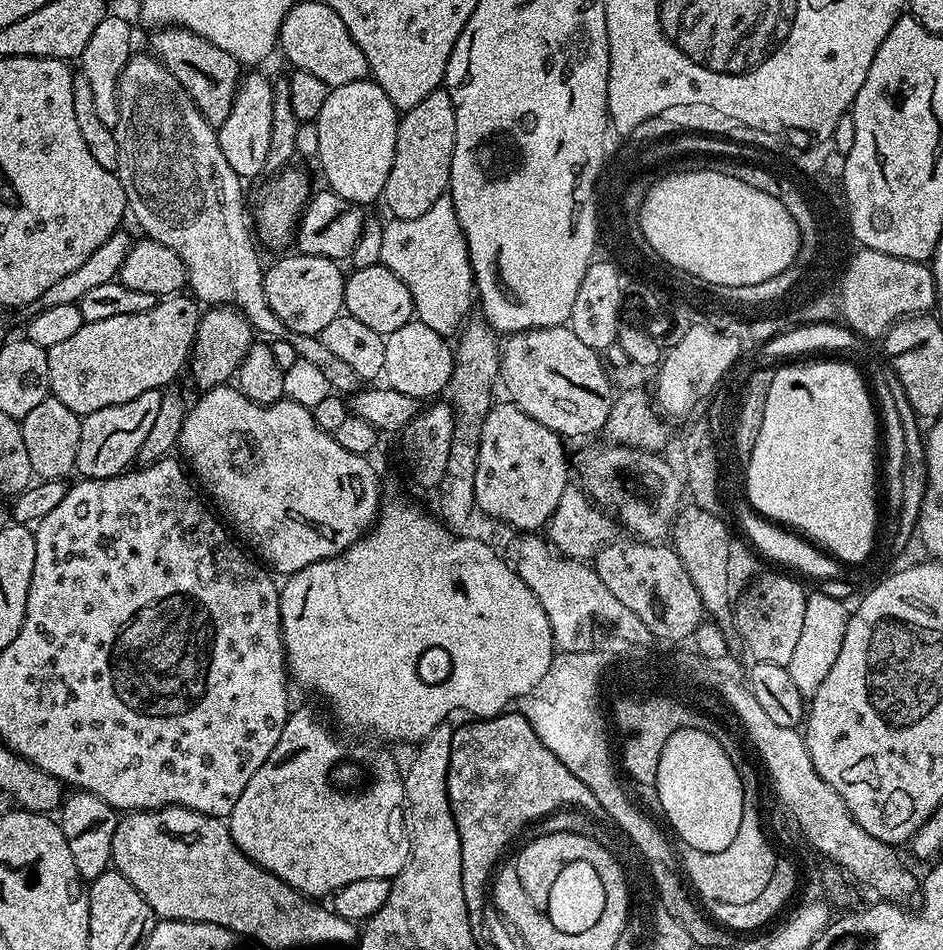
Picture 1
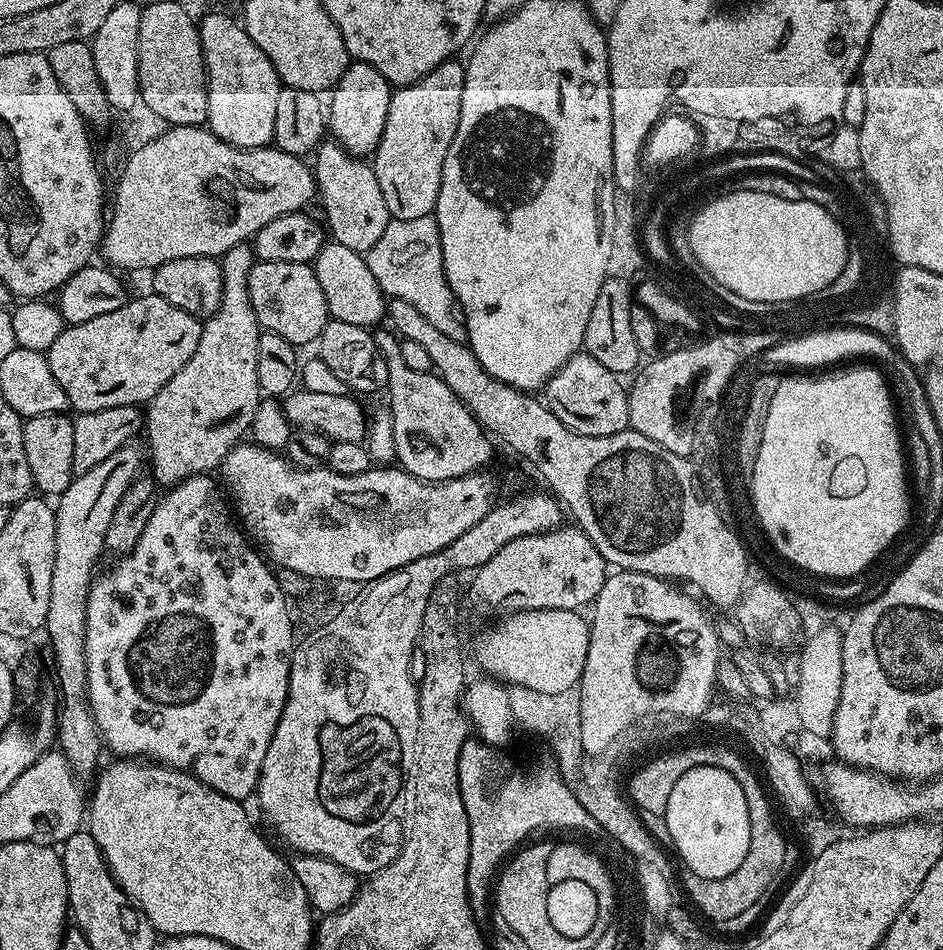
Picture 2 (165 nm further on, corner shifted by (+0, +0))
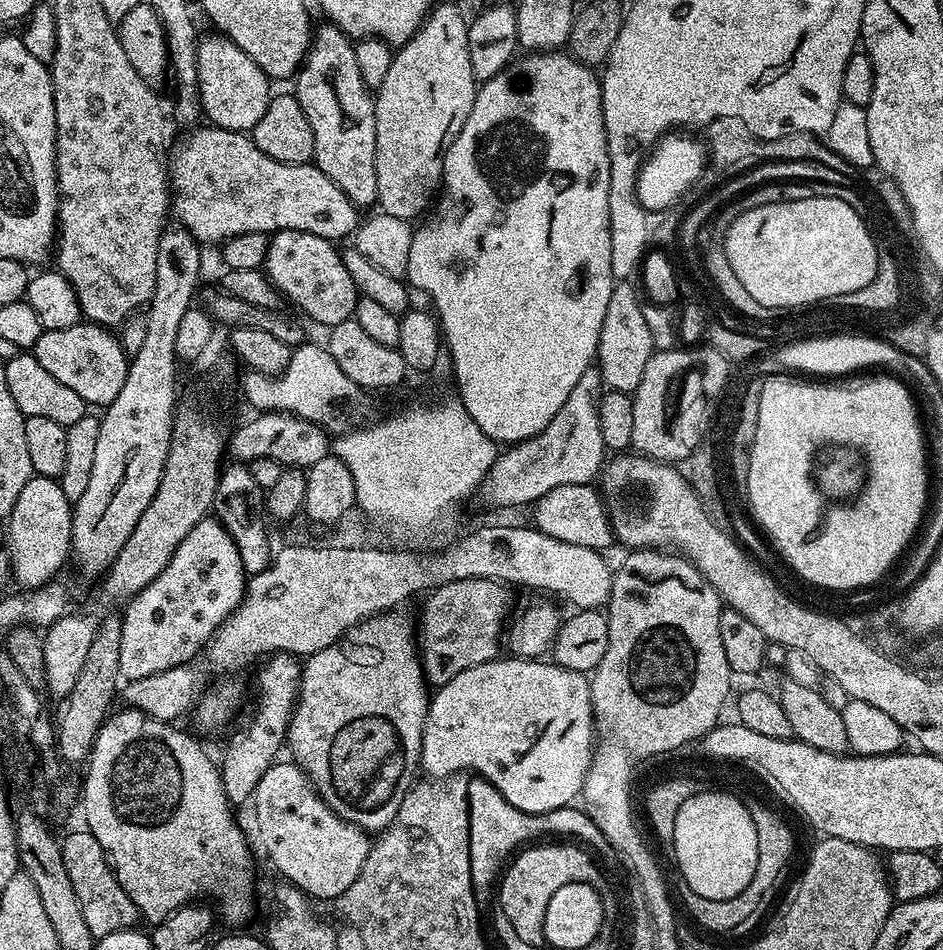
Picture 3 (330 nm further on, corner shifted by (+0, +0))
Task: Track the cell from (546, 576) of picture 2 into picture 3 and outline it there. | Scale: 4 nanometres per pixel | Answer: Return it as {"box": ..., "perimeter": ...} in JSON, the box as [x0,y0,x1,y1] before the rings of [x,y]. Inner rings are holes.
{"box":[418,578,508,686],"perimeter":[[[462,578],[446,582],[440,588],[433,588],[427,593],[428,601],[418,616],[418,655],[420,667],[424,669],[424,678],[429,685],[439,686],[450,682],[450,678],[470,670],[470,666],[482,666],[482,662],[497,659],[496,647],[501,647],[502,637],[506,632],[508,616],[508,592],[505,585],[497,580],[486,578]]]}

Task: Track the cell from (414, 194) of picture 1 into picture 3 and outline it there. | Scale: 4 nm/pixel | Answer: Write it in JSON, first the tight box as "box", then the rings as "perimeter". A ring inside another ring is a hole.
{"box":[375,3,478,222],"perimeter":[[[437,3],[419,30],[395,49],[390,70],[386,70],[379,88],[375,89],[376,204],[380,212],[394,218],[412,222],[415,216],[425,215],[423,212],[428,203],[430,208],[432,195],[436,188],[438,192],[444,178],[444,155],[450,150],[454,138],[458,138],[466,118],[470,118],[478,81],[474,78],[474,70],[470,70],[468,25],[469,21],[460,17],[458,5]]]}

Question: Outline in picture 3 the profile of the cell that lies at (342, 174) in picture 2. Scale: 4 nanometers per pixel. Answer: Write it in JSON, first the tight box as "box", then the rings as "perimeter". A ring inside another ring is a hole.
{"box":[294,22,376,209],"perimeter":[[[324,22],[315,29],[312,47],[294,77],[296,101],[302,106],[306,118],[310,118],[310,130],[314,130],[316,154],[314,163],[354,202],[357,209],[376,204],[376,101],[373,89],[358,70],[358,58],[353,37],[347,36],[336,24]]]}

